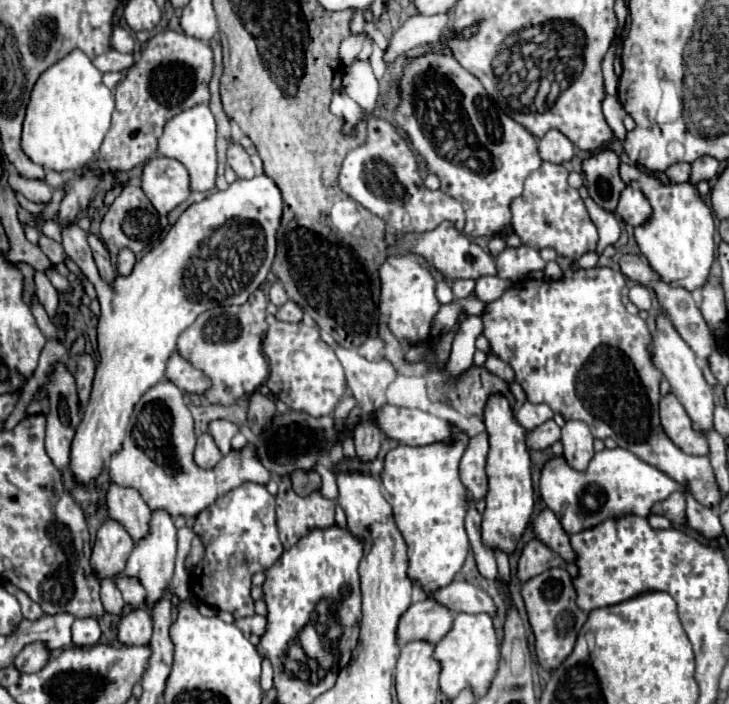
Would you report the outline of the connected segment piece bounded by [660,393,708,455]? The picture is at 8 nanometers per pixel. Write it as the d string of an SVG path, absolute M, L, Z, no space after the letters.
M668 393L660 399L660 421L666 435L688 455L708 455L708 441L702 433L692 429L692 421L686 415L680 401Z

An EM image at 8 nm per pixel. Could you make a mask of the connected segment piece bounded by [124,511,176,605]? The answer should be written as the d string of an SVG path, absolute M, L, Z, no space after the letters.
M152 511L148 535L144 539L136 541L136 547L130 553L126 569L124 569L126 575L138 577L142 581L142 585L148 593L148 597L146 597L148 605L158 601L164 595L166 587L170 585L172 573L174 573L174 557L176 557L176 527L174 527L174 521L168 515L168 511Z

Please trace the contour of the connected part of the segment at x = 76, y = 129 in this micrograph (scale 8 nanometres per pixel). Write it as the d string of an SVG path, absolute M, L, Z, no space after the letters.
M70 51L36 81L26 109L21 135L24 153L44 169L74 171L100 149L114 111L114 93L102 83L102 73L82 51Z

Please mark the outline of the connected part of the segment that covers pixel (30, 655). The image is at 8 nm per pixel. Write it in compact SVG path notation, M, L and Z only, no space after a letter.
M32 643L32 645L24 647L20 651L20 655L16 655L14 667L18 671L24 671L24 673L36 673L36 671L40 671L46 665L48 657L50 657L50 651L46 651L44 645Z

